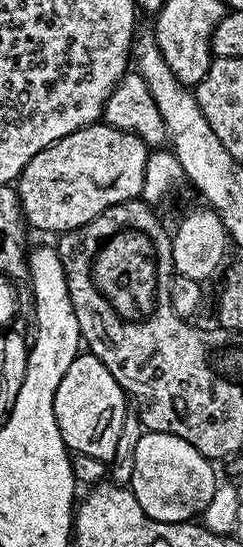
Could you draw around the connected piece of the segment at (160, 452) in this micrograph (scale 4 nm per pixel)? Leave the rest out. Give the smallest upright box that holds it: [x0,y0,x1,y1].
[129,432,218,522]

